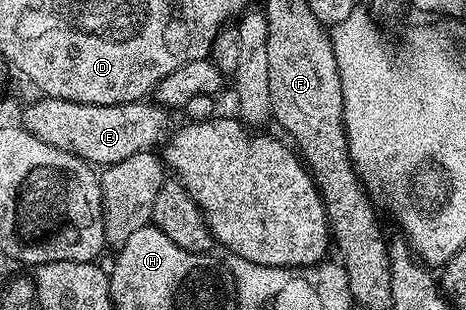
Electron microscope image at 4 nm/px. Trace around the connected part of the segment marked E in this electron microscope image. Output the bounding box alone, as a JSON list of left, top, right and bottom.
[21,98,168,166]

